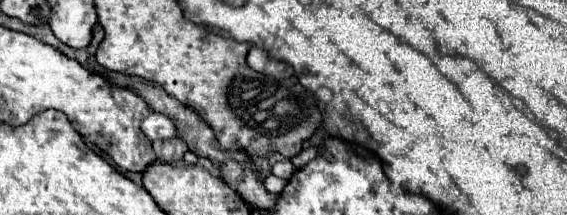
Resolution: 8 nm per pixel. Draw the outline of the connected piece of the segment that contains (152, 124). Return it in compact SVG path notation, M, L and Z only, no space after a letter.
M151 112L151 114L143 120L141 130L143 130L143 134L145 134L149 140L173 138L173 136L175 136L175 124L173 124L167 116L157 114L157 112Z

